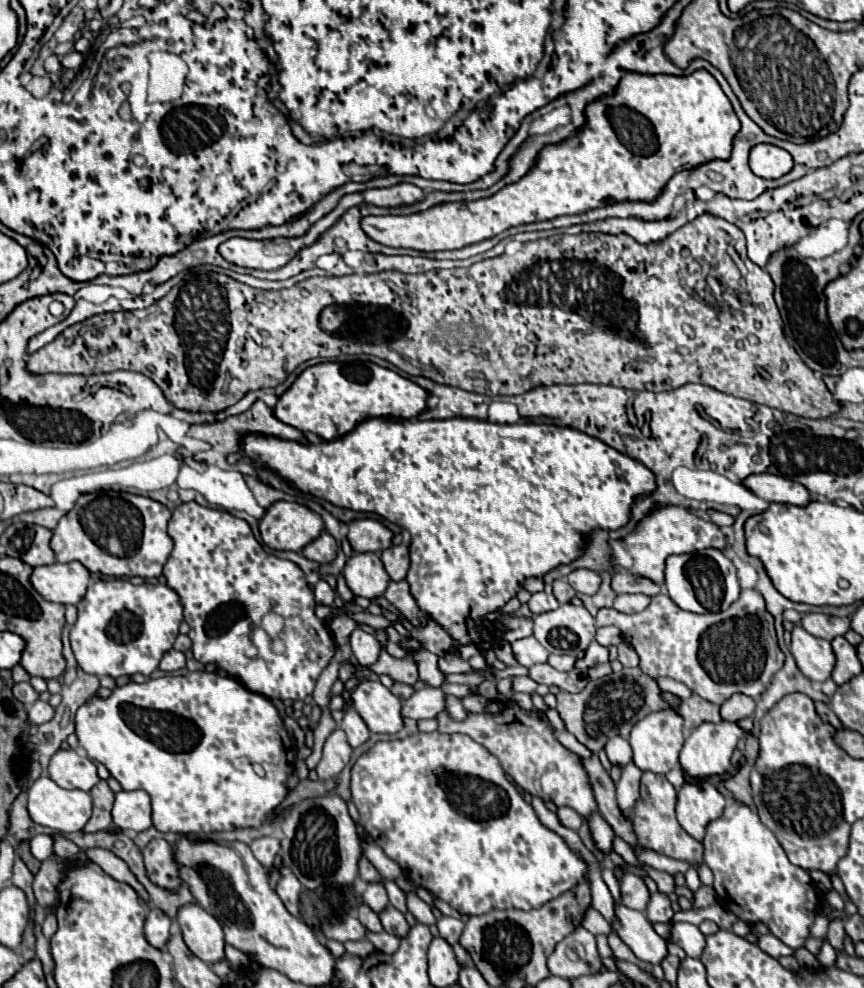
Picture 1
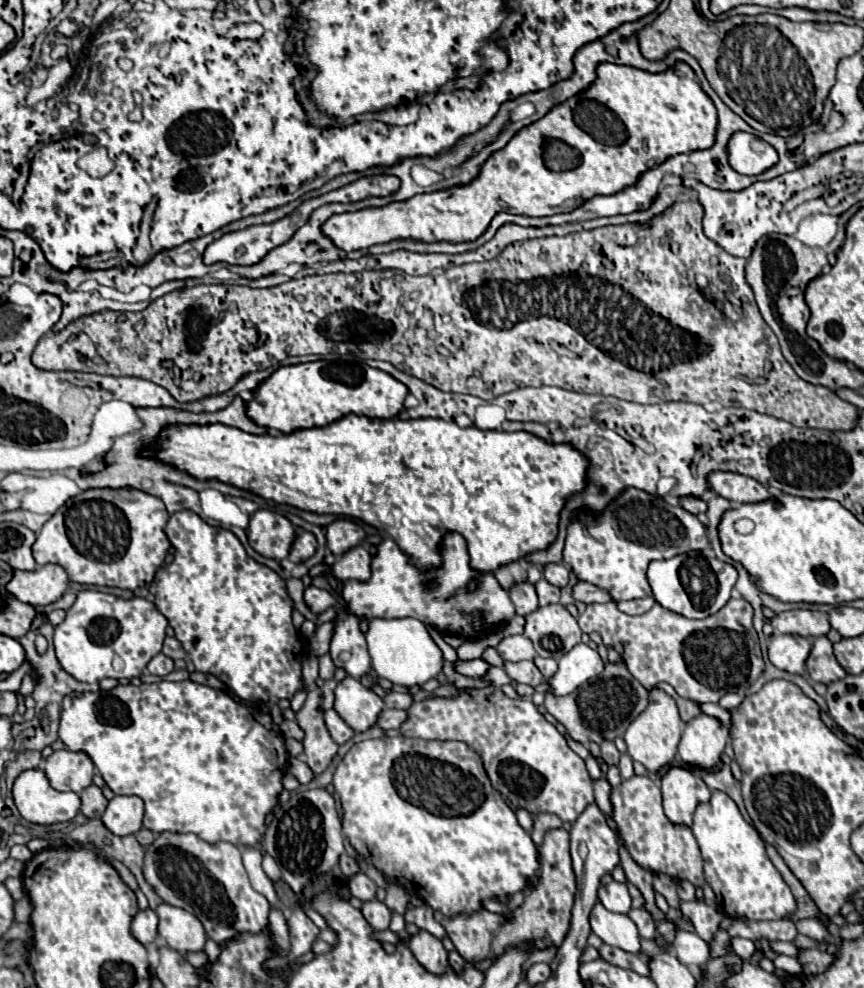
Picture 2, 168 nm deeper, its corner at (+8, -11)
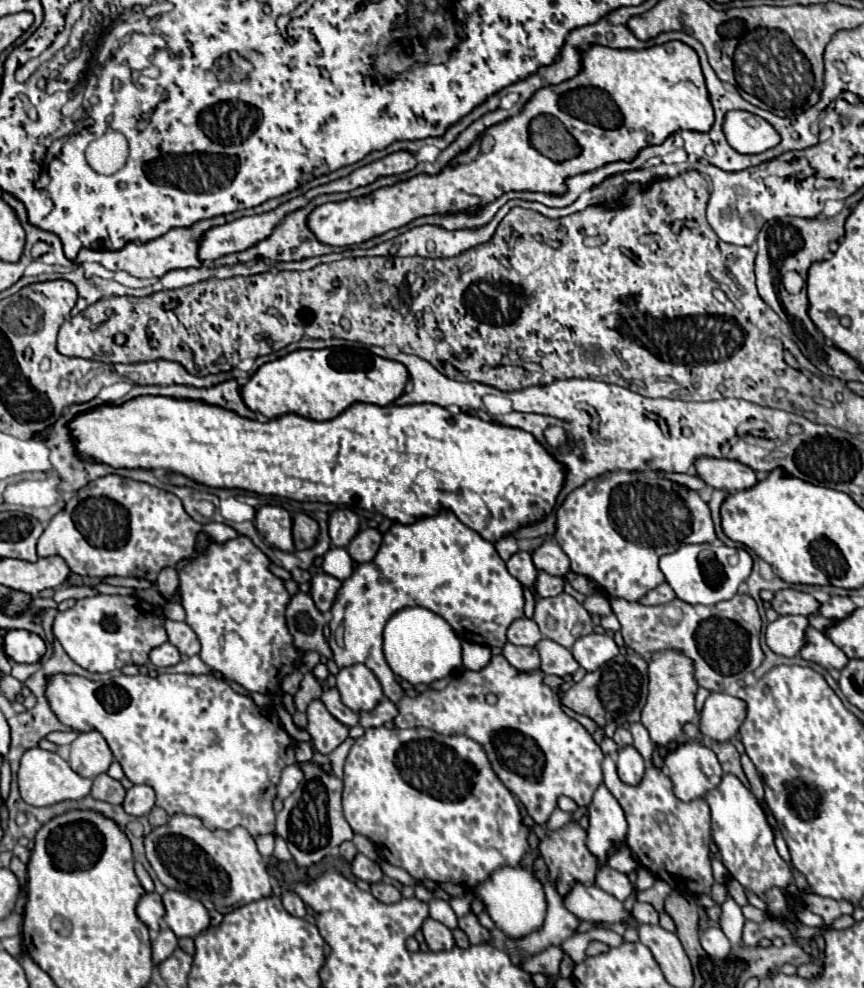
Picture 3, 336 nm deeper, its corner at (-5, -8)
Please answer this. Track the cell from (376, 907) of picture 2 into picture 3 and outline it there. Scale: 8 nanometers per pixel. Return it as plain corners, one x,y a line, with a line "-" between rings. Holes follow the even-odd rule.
385,883
371,885
371,893
373,893
373,897
377,901
387,903
387,905
393,905
393,903
399,903
401,901
401,893
393,885
385,885

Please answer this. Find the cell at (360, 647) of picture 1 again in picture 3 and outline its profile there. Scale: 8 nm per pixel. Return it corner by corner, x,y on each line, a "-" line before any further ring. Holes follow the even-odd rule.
441,511
437,517
425,517
425,519
417,521
417,523
413,523
413,525
393,523
393,527
383,535
383,543
381,543
381,549
379,549
379,553
375,555
375,559
369,561
369,563
357,565
355,571
353,571
353,575
343,581
343,587
339,589
337,601
333,603
333,609
331,609
331,615
333,615
333,617
331,617
331,623
329,623
329,625
331,625
329,645
331,645
331,649
333,649
333,657
335,657
337,667
343,669
343,667
351,667
351,665
357,665
357,663
367,665
367,667
375,673
375,677
377,677
379,683
381,683
385,697
391,699
393,703
397,703
405,693
403,693
401,685
395,681
395,677
393,677
389,665
387,665
387,661
385,661
385,657
383,657
383,627
385,627
385,623
387,623
397,611
405,609
407,605
409,605
409,607
425,607
425,609
429,609
429,611
435,611
439,617
443,617
443,619
453,627
453,631
459,635
459,639
471,641
471,643
479,643
479,645
485,645
485,647
503,647
503,645
507,643
507,629
509,629
509,625
511,625
513,621
525,617
525,613
523,613
525,595
521,593
521,583
507,571
505,561
501,561
501,557
499,557
497,551
495,551
495,545
489,543
489,541
485,541
477,531
469,529
467,525
463,525
451,511

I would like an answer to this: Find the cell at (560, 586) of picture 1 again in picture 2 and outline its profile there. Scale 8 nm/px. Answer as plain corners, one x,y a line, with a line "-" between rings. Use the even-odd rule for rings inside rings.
540,578
534,584
534,588
536,588
536,594
538,594
540,606
546,606
546,604
552,604
552,602
558,602
560,600
560,588
548,584
548,580
544,580
544,578

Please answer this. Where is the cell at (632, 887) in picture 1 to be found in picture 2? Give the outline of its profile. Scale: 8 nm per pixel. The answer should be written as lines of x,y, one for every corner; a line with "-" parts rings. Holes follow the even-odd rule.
614,880
598,888
598,900
612,912
626,914
630,910
630,894
628,894
626,884
620,884

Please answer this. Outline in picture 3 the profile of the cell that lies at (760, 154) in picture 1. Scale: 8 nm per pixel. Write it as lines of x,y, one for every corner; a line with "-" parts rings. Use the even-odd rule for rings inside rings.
745,111
727,113
723,129
729,145
743,155
759,155
781,143
779,133
765,119

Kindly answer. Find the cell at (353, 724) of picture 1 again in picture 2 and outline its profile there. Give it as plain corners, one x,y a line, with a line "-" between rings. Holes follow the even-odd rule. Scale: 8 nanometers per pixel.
332,708
324,710
324,722
326,722
326,728
336,744
344,744
354,736
352,728
348,728
348,724
344,724
344,720
340,720
336,710
332,710

